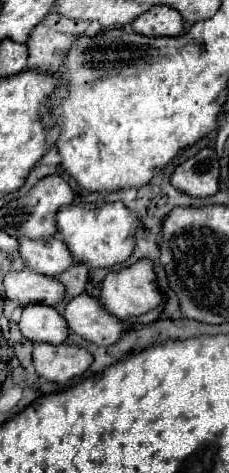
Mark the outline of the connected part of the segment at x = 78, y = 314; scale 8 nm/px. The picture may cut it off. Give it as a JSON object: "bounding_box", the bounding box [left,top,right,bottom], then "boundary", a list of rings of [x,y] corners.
{"bounding_box":[65,294,125,344],"boundary":[[[81,294],[67,304],[65,320],[71,332],[95,344],[117,344],[125,334],[125,326],[119,318],[109,314],[101,302],[89,294]]]}

